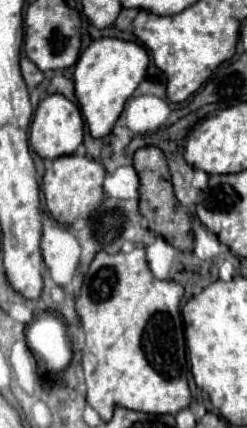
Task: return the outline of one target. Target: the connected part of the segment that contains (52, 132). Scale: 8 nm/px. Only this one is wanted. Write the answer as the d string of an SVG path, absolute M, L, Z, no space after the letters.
M49 94L45 100L39 102L31 130L29 130L29 144L43 160L53 160L55 156L63 156L67 152L75 152L77 146L83 142L83 116L75 102L65 98L63 94Z

